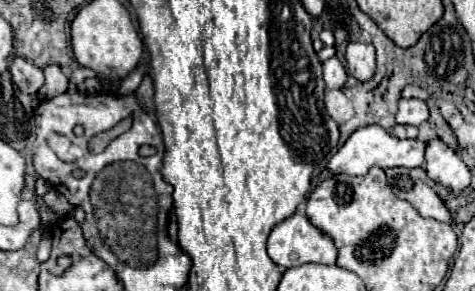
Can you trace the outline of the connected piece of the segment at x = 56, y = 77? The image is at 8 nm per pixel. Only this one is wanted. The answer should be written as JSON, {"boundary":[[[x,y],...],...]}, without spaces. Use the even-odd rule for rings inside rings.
{"boundary":[[[55,64],[45,66],[45,68],[43,68],[43,74],[45,74],[45,84],[43,84],[43,88],[39,90],[39,96],[41,96],[41,98],[53,98],[53,96],[57,96],[57,94],[67,92],[69,80],[67,80],[67,76],[61,72],[59,66],[55,66]]]}

